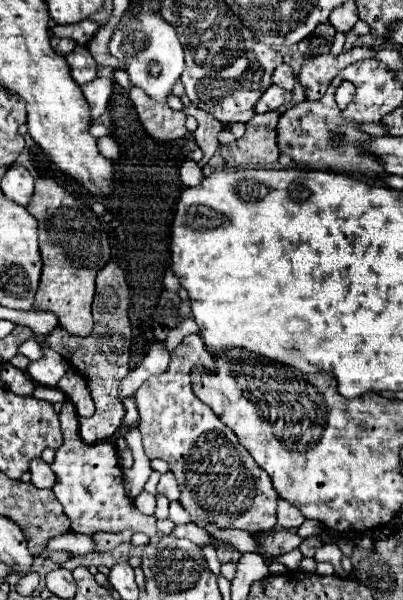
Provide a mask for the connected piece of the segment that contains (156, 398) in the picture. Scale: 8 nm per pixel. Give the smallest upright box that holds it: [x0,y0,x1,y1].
[136,335,278,533]

